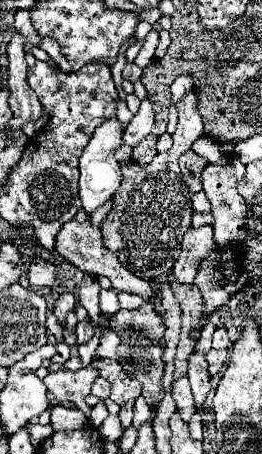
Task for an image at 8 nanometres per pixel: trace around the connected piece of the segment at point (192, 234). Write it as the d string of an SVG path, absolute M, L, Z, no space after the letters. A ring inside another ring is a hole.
M189 228L183 236L183 248L173 264L173 274L181 284L193 284L201 258L213 250L213 228Z

